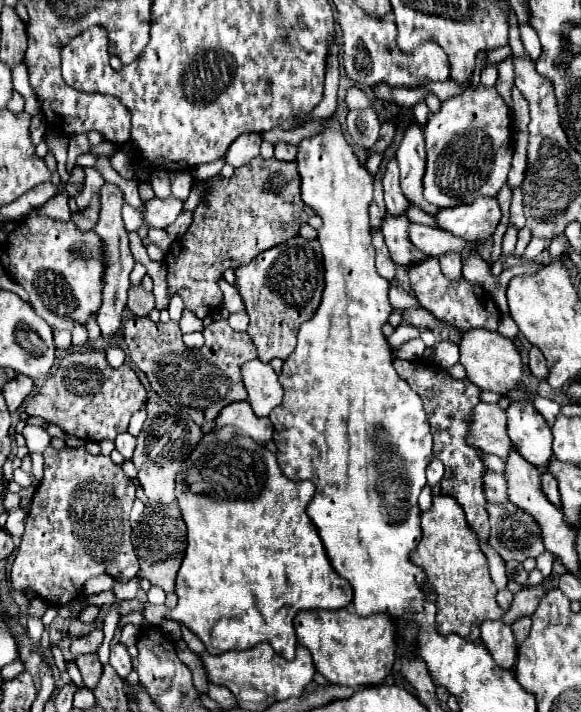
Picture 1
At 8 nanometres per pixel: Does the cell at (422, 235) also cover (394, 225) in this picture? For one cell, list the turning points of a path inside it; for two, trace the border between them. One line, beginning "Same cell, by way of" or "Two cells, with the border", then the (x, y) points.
Two cells, with the border (410, 222), (408, 227), (409, 240), (419, 250), (421, 250), (421, 252), (425, 253), (427, 256), (430, 257)

